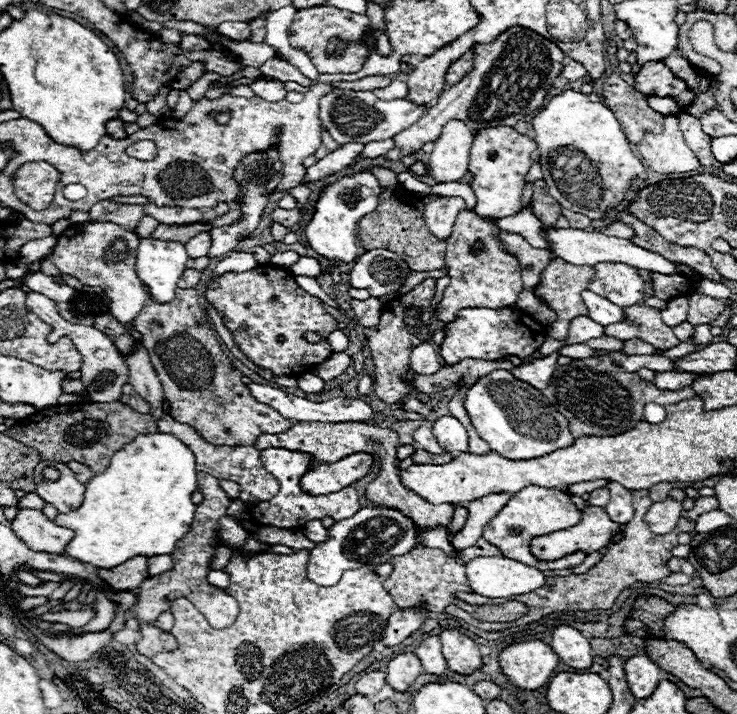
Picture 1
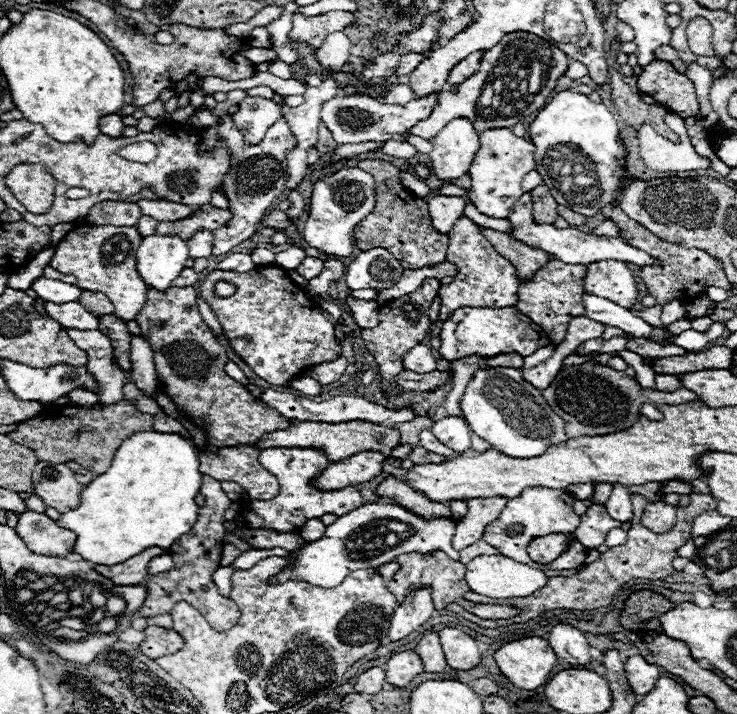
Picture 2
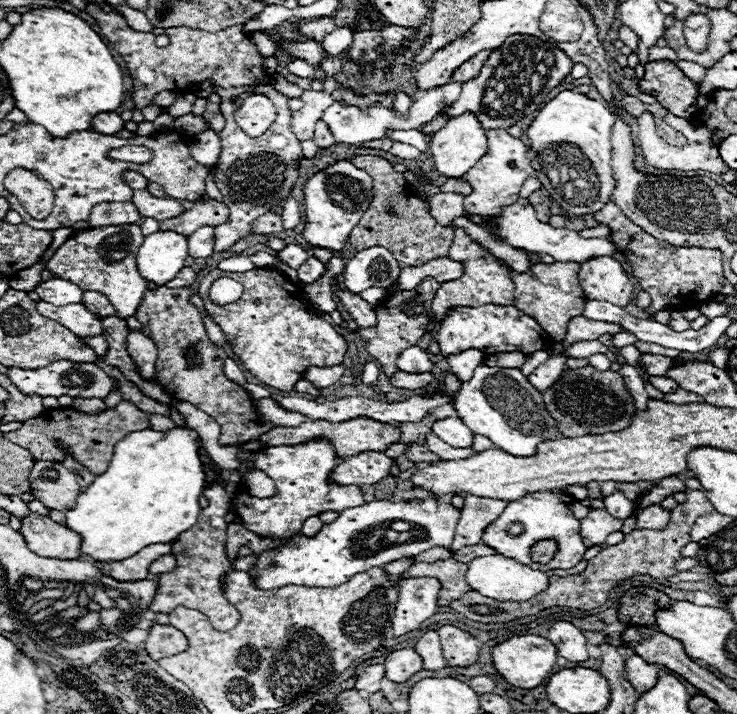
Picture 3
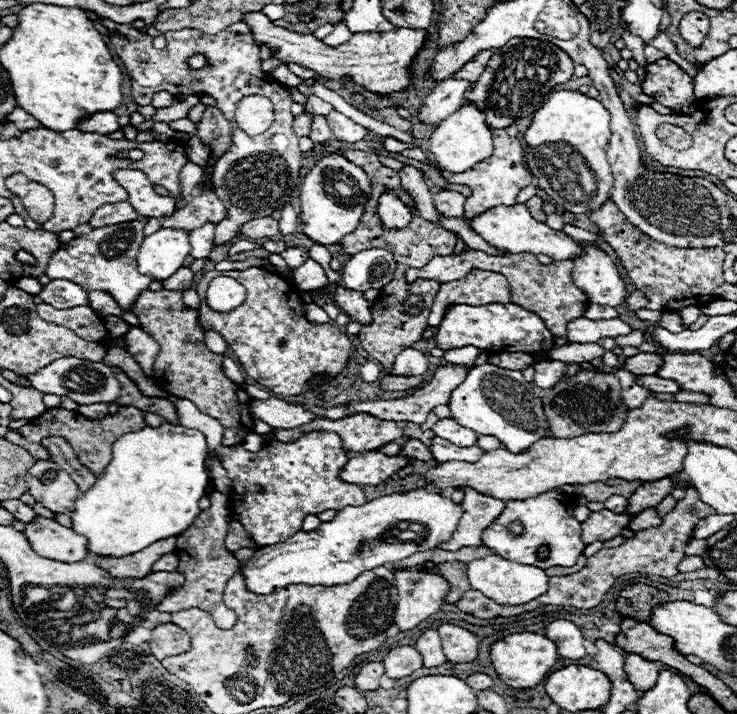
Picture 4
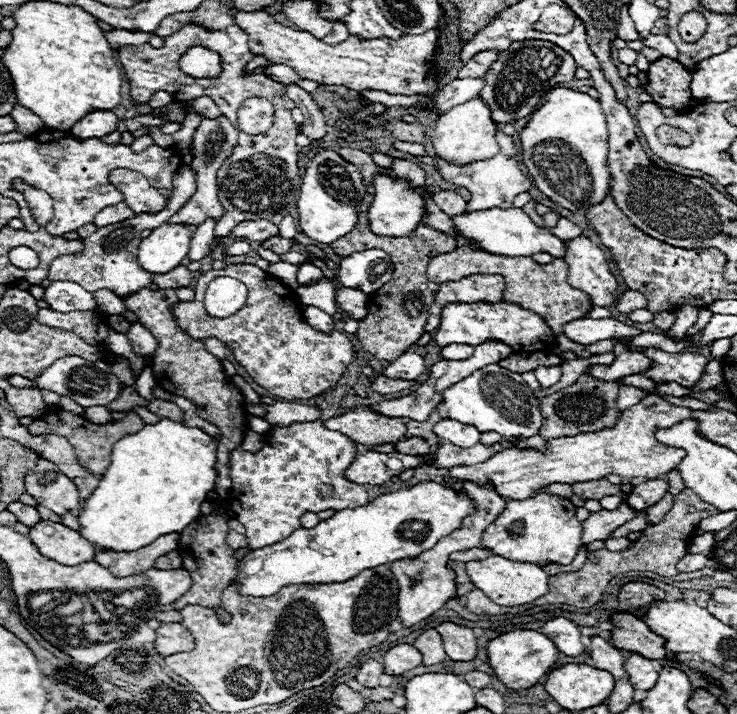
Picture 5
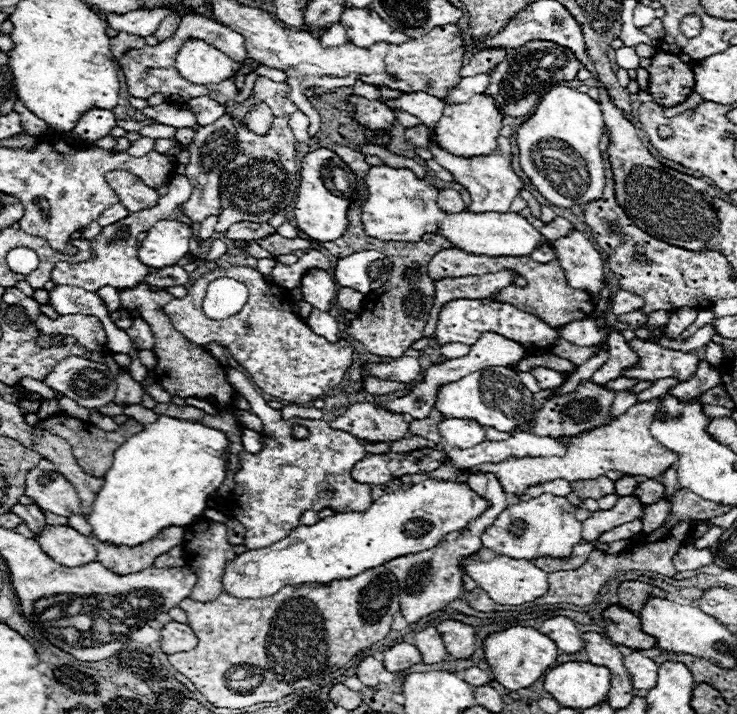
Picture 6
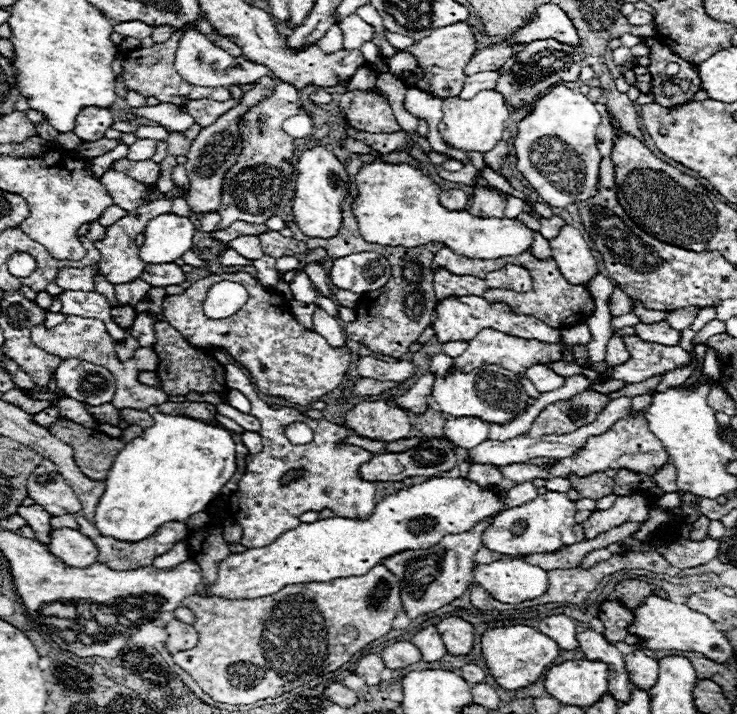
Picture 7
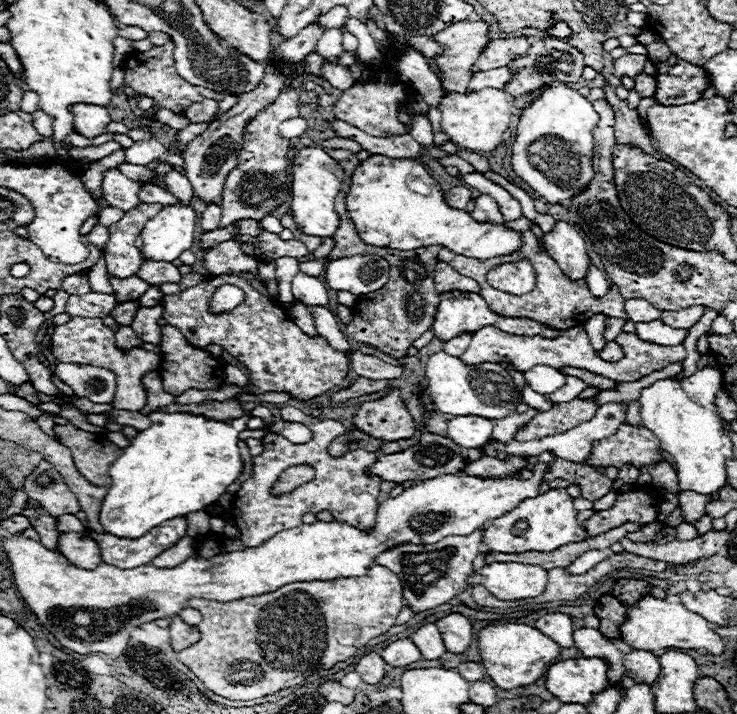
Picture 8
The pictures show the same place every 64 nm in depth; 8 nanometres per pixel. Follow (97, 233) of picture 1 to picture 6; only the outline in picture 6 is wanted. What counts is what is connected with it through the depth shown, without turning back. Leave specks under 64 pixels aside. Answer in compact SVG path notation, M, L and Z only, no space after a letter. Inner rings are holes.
M172 176L168 194L160 196L156 206L134 212L134 214L126 216L124 220L118 220L116 224L102 228L102 232L96 238L90 240L90 246L92 246L92 252L94 252L96 258L88 260L88 262L80 262L80 264L68 264L68 262L56 264L56 268L52 270L52 282L54 284L80 286L88 292L96 292L102 286L114 286L116 290L132 288L138 282L144 282L144 276L148 274L148 268L144 268L144 264L140 264L140 260L138 260L138 240L136 240L136 236L140 232L148 232L154 226L154 222L158 222L162 218L170 218L174 208L184 204L190 198L190 194L192 194L192 186L190 186L188 178L186 176Z

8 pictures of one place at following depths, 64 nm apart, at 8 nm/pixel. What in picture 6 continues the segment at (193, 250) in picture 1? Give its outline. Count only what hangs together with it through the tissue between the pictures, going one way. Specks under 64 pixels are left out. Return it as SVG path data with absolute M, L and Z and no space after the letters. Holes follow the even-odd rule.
M210 216L210 218L204 218L204 220L200 222L200 238L202 238L202 240L212 238L212 236L216 234L216 230L214 230L216 222L218 222L218 216Z

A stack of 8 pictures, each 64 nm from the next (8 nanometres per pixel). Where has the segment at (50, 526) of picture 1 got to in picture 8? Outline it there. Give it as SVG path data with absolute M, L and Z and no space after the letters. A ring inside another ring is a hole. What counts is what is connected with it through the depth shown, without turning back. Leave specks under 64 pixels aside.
M68 532L60 536L58 548L72 564L92 570L98 564L102 564L102 556L100 556L100 546L96 544L96 540L92 540L90 532Z

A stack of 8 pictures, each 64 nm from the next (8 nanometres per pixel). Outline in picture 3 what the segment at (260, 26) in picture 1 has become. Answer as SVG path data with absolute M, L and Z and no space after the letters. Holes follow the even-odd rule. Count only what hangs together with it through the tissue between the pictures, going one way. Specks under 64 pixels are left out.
M258 30L258 32L250 32L248 36L252 36L252 42L256 44L260 56L268 58L268 56L274 56L274 54L276 54L276 46L274 46L272 40L270 40L266 34L262 34L260 30Z

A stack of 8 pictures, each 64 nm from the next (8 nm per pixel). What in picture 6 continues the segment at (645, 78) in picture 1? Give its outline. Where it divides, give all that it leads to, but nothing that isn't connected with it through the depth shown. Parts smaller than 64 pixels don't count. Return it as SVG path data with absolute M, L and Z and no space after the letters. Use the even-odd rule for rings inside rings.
M654 48L656 56L648 68L650 86L648 92L652 100L664 108L682 104L688 94L694 90L694 72L688 64L684 64L678 56Z

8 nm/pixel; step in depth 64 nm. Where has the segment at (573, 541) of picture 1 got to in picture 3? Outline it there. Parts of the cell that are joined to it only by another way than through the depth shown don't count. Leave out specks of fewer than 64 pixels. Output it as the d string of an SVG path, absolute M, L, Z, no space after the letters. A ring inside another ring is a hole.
M590 510L586 518L582 518L582 540L586 546L604 544L604 540L612 532L622 530L624 520L610 516L606 510ZM540 540L540 542L534 544L532 550L530 550L532 560L542 562L542 564L546 564L548 560L552 560L554 554L556 554L556 544L554 544L554 540Z

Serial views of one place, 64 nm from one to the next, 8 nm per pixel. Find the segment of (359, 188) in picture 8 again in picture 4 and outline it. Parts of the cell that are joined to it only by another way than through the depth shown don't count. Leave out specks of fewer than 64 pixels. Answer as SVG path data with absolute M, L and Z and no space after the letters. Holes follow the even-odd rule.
M386 190L378 200L376 216L380 216L384 230L400 230L410 224L412 210L398 198L394 190ZM514 204L514 206L496 206L480 216L474 216L470 218L470 228L480 234L490 246L498 248L498 250L504 250L508 254L522 254L522 252L528 252L528 254L546 254L550 256L552 260L572 260L580 248L578 248L578 242L570 240L566 234L562 234L560 230L552 230L548 228L546 224L542 222L536 222L526 204Z

